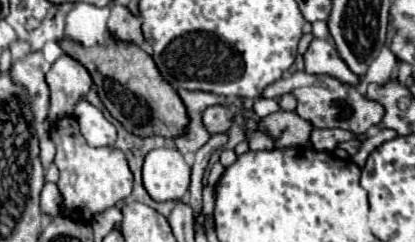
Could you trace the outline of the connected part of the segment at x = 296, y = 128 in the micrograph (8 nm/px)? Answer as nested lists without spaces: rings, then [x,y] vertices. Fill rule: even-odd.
[[[273,112],[257,122],[257,130],[271,136],[275,142],[275,148],[297,148],[305,146],[313,126],[299,118],[295,112]]]

